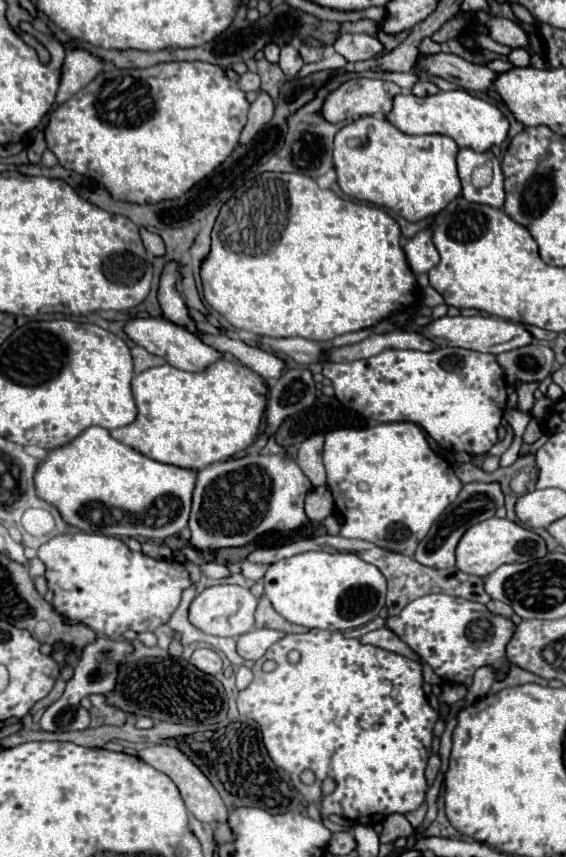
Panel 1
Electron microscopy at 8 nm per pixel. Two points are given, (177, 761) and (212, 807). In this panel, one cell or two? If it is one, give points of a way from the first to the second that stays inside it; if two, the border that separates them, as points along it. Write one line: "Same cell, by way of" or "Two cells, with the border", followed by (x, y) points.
Same cell, by way of (201, 782)

